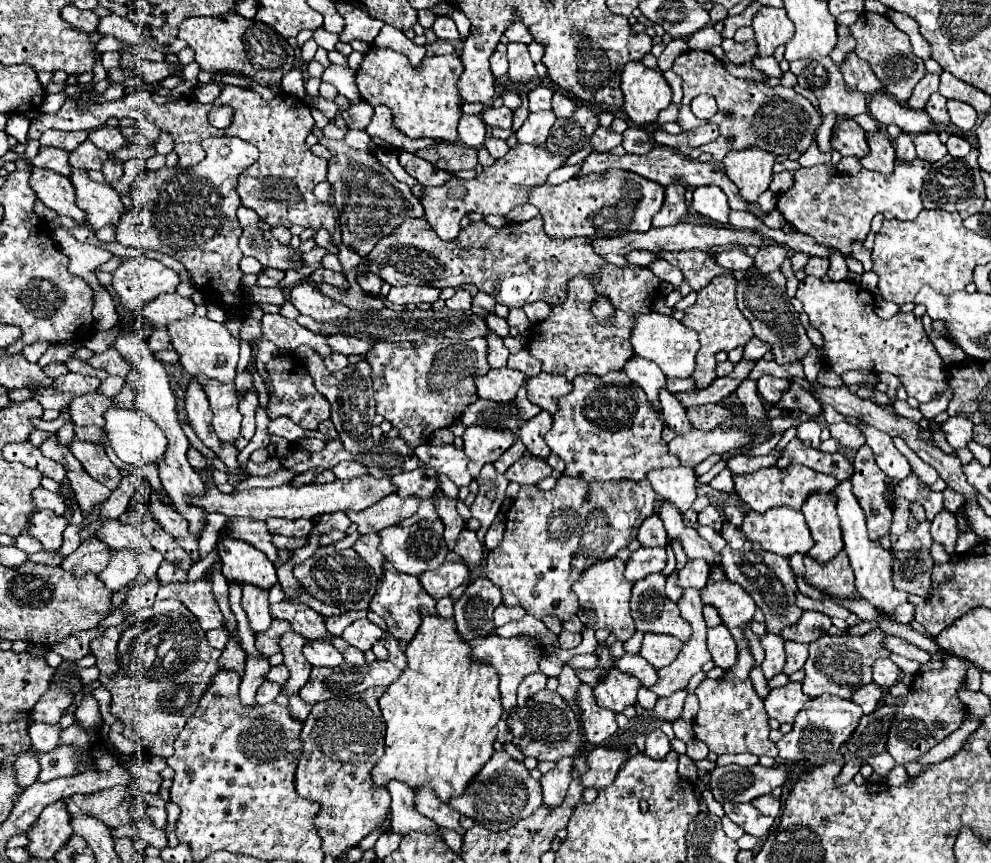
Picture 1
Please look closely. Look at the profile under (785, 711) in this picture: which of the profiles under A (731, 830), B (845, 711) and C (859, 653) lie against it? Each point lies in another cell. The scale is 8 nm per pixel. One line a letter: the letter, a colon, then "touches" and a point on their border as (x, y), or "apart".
A: apart
B: touches (799, 711)
C: touches (804, 692)

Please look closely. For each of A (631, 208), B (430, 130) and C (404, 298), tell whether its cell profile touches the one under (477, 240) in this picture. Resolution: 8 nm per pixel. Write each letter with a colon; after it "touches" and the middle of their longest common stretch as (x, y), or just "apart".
A: touches (559, 237)
B: apart
C: touches (418, 285)

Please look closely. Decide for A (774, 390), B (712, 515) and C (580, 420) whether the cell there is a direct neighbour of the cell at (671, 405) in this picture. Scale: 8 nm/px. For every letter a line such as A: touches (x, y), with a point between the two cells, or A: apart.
A: apart
B: apart
C: touches (661, 417)

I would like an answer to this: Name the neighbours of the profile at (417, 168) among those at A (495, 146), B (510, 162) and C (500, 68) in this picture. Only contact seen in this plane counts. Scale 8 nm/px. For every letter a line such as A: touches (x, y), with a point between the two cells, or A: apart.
A: apart
B: touches (438, 185)
C: apart

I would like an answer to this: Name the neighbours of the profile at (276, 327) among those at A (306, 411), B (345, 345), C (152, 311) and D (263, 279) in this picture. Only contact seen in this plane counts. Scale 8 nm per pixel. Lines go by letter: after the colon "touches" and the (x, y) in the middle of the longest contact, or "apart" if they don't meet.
A: touches (286, 351)
B: touches (328, 345)
C: apart
D: apart

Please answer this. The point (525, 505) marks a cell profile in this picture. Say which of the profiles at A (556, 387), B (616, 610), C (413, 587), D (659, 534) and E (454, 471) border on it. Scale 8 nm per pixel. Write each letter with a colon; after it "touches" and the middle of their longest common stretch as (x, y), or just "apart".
A: apart
B: touches (578, 578)
C: apart
D: touches (642, 522)
E: apart

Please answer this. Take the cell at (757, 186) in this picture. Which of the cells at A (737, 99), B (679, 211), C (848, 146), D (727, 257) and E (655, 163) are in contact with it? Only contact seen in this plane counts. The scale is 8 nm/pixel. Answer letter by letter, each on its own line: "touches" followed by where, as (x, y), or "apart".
A: touches (749, 147)
B: apart
C: apart
D: apart
E: touches (735, 185)

